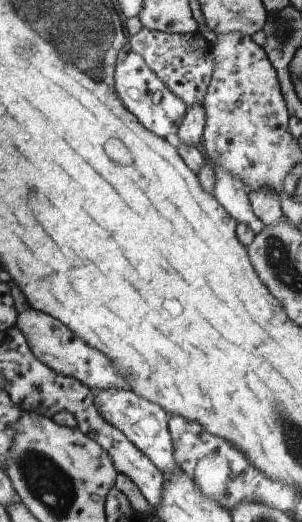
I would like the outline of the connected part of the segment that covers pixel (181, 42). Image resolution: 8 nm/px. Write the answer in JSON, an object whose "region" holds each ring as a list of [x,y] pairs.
{"region":[[[143,27],[137,34],[131,35],[131,48],[141,54],[149,64],[150,69],[167,86],[174,95],[184,101],[186,106],[204,101],[208,83],[211,83],[212,53],[210,43],[204,39],[201,31],[183,34],[178,32],[161,32]]]}

